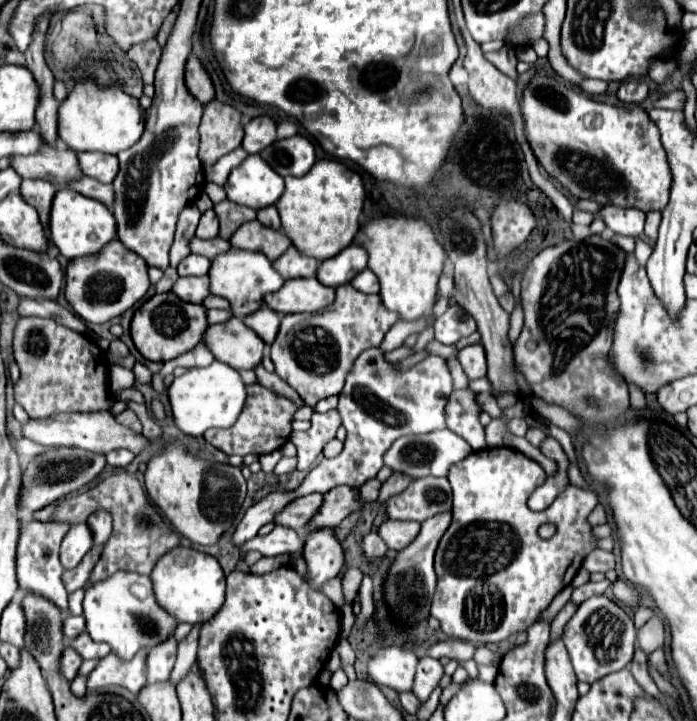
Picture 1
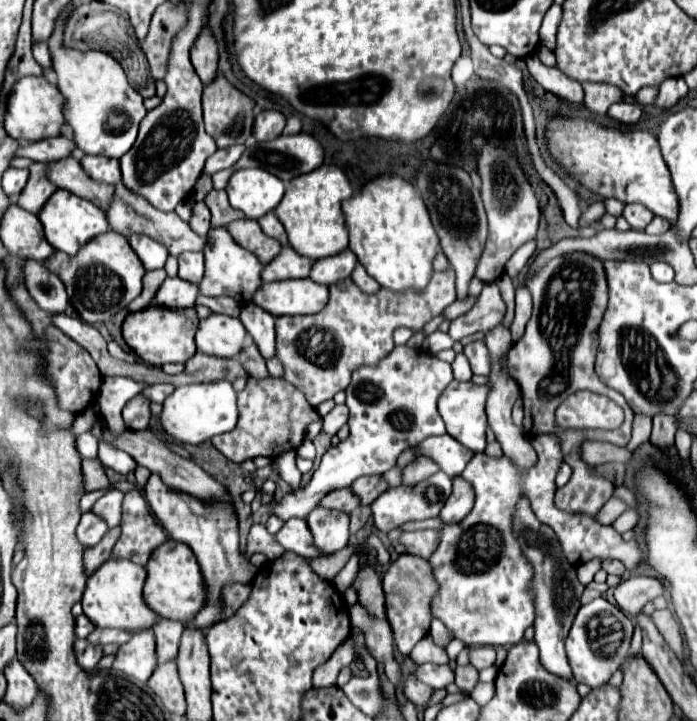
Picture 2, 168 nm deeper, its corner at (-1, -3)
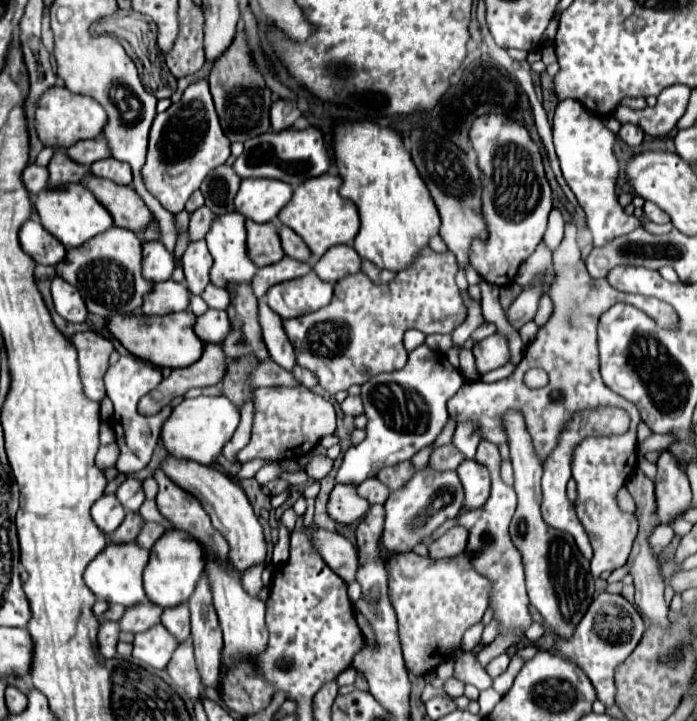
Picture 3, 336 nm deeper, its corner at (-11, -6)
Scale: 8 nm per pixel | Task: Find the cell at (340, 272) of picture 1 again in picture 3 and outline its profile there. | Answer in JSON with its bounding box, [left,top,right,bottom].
[315,244,361,282]

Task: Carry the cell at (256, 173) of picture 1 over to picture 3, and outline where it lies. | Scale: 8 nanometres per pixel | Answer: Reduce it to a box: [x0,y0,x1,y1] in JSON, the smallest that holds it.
[235,178,293,222]

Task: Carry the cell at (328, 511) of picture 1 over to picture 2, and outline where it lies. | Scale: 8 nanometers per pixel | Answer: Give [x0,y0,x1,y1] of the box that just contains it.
[351,475,389,505]

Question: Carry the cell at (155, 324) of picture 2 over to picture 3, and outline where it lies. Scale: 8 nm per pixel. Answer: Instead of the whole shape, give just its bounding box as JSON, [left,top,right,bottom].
[109,310,205,368]

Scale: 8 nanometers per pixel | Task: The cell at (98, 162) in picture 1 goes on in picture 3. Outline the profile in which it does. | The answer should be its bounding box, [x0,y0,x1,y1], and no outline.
[91,158,131,184]

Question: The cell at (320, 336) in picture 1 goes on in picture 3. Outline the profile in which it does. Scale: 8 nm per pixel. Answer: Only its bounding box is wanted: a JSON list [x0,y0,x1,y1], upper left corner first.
[283,248,465,394]

